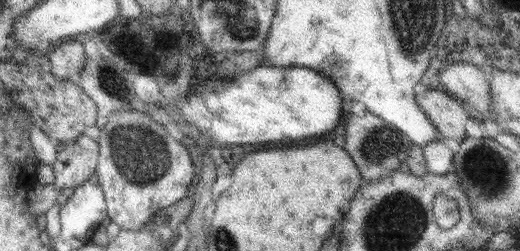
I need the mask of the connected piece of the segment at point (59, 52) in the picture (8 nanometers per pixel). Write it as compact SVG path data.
M71 40L53 45L47 57L51 66L50 74L55 79L75 79L86 62L83 44Z

